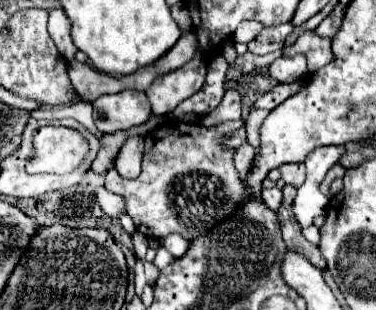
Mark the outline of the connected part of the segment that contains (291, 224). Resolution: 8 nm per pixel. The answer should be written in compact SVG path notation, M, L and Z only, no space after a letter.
M285 186L283 188L283 202L281 202L281 208L279 208L279 222L281 222L281 232L283 232L283 240L287 244L287 248L291 250L297 250L299 254L307 256L317 268L325 268L325 258L321 256L319 248L315 244L311 244L305 236L303 236L303 230L299 226L299 222L295 220L293 212L291 212L291 204L293 204L293 198L295 198L295 192L297 188L295 186Z

